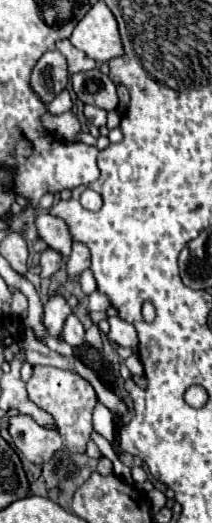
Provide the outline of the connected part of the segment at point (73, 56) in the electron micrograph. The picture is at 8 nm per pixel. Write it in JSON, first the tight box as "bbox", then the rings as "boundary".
{"bbox":[57,40,97,74],"boundary":[[[69,40],[57,42],[57,50],[67,58],[69,74],[75,74],[75,72],[87,72],[87,70],[93,70],[93,68],[97,66],[95,60],[91,60],[91,58],[85,56],[81,50],[77,50]]]}

